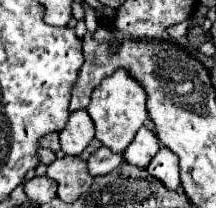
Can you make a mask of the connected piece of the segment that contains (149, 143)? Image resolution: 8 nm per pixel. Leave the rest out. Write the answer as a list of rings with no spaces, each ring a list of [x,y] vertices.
[[[142,126],[136,132],[130,146],[124,150],[124,160],[132,166],[146,168],[158,150],[160,150],[160,144],[158,144],[156,134],[148,126]]]

